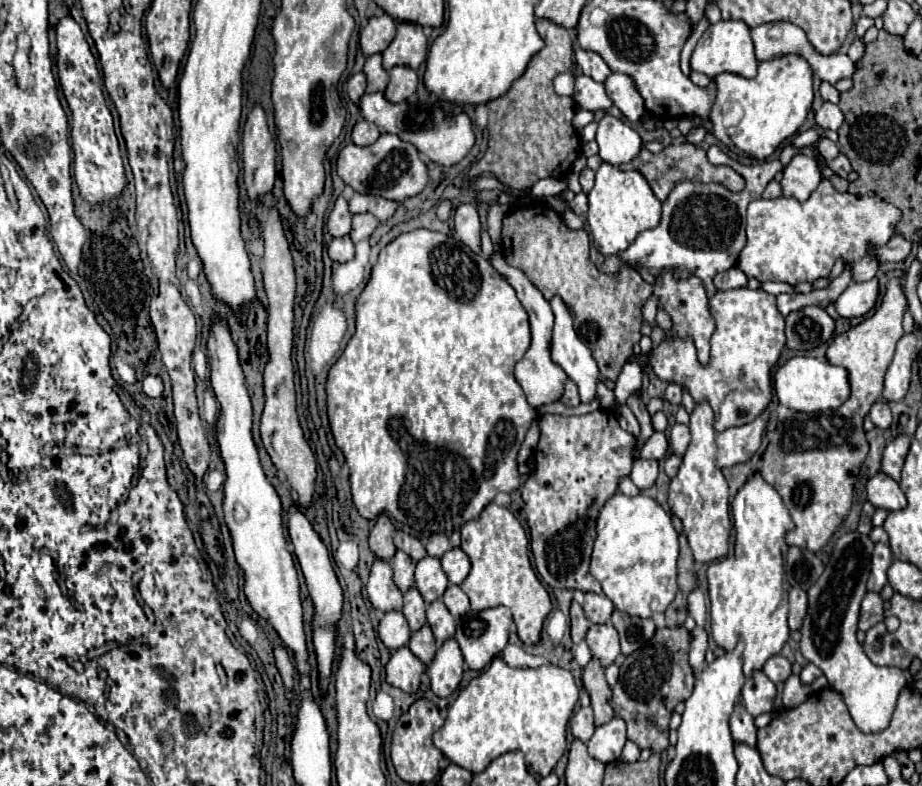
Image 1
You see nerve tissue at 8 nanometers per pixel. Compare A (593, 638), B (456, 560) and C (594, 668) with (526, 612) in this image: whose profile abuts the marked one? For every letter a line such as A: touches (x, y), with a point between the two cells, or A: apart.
A: apart
B: touches (470, 563)
C: apart

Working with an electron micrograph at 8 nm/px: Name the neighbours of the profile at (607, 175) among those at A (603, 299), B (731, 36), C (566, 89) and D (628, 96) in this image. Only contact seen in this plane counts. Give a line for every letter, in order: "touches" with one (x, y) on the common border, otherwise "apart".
A: touches (588, 233)
B: apart
C: apart
D: apart

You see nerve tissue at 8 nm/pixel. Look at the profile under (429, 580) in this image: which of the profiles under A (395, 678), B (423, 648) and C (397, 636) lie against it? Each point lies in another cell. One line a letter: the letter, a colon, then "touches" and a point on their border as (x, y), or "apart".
A: apart
B: apart
C: apart

